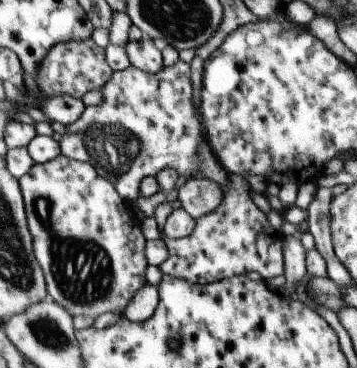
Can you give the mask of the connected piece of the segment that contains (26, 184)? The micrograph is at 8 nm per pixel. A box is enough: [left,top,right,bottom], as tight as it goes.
[19,153,148,319]

